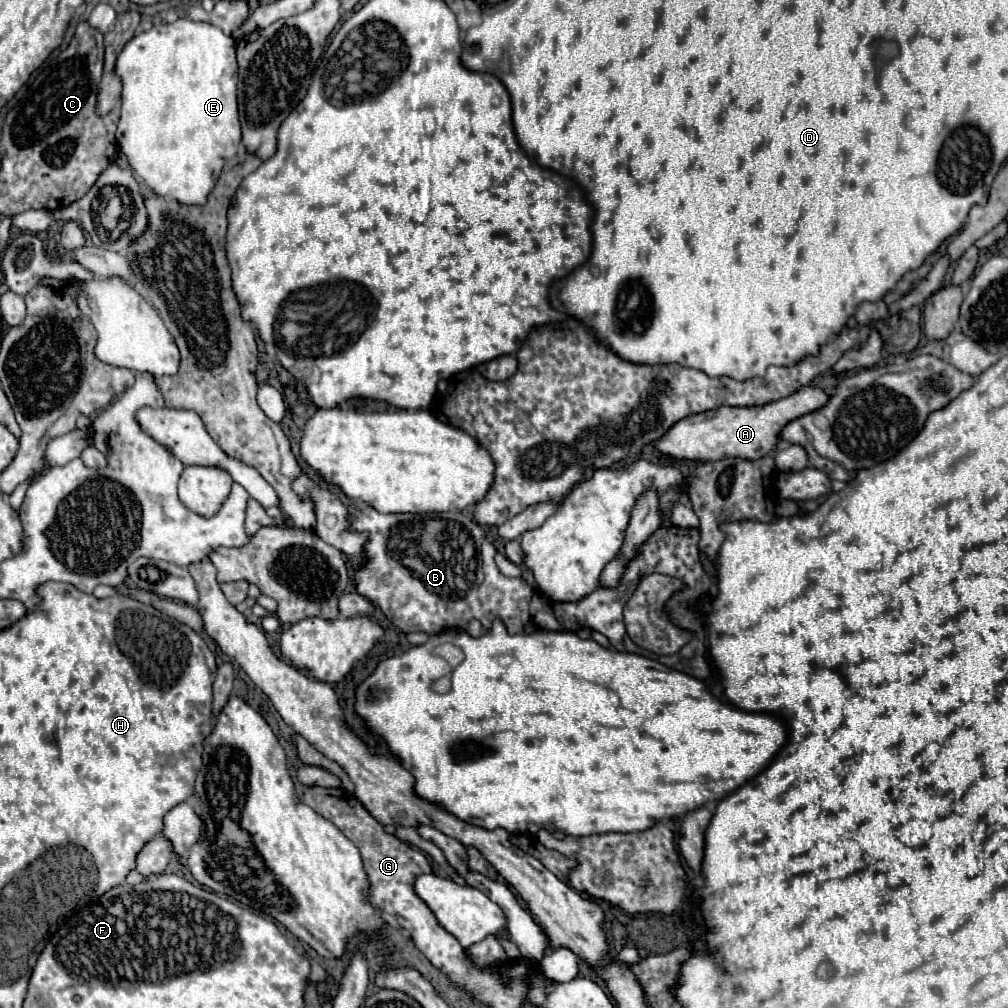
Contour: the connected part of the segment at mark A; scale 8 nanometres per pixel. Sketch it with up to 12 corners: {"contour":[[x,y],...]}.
{"contour":[[820,388],[686,416],[654,442],[676,460],[758,460],[822,408]]}

